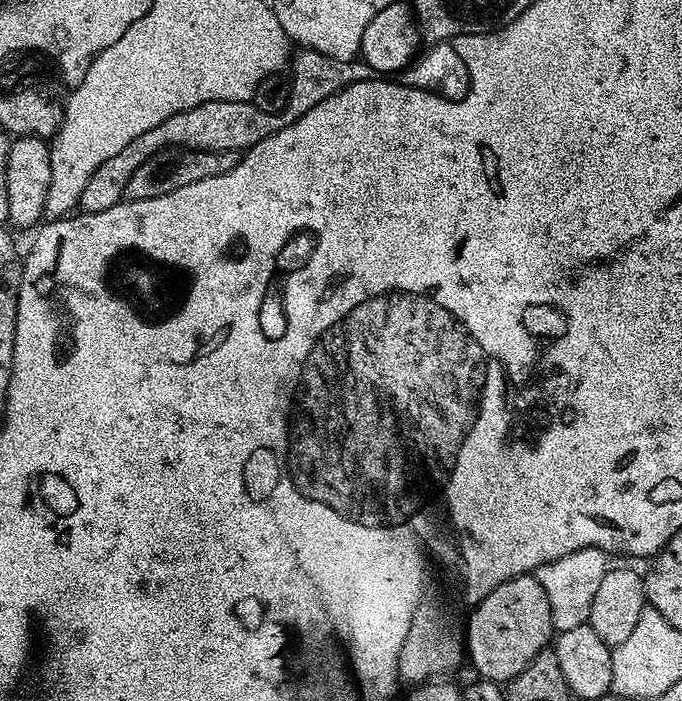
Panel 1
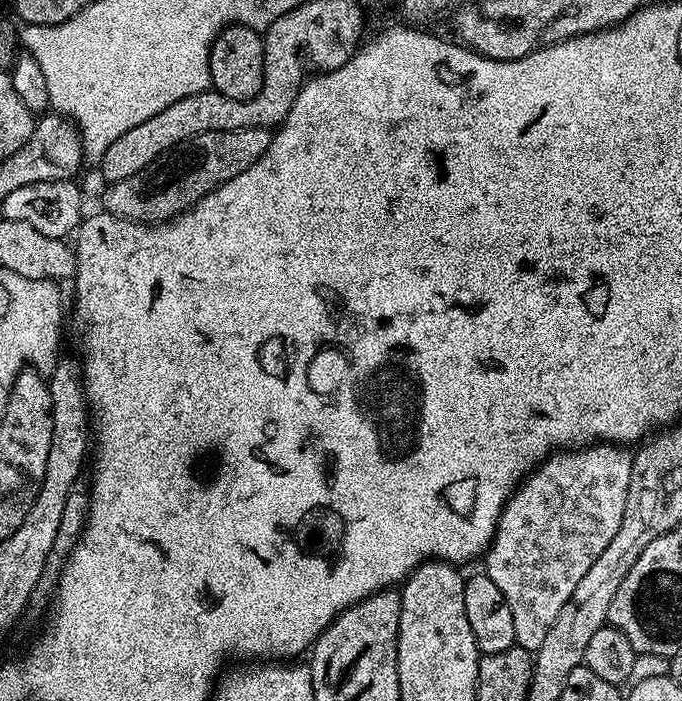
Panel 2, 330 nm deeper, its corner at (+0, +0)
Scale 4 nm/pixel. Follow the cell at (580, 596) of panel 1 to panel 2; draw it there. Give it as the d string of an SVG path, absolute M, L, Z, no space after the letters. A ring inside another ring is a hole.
M597 442L587 448L561 450L540 461L519 484L506 502L496 523L492 545L483 557L483 571L502 590L514 617L515 647L535 654L554 626L562 606L574 594L586 570L594 566L598 554L610 546L618 526L622 526L622 513L626 511L626 494L630 490L630 470L633 453L627 447Z

